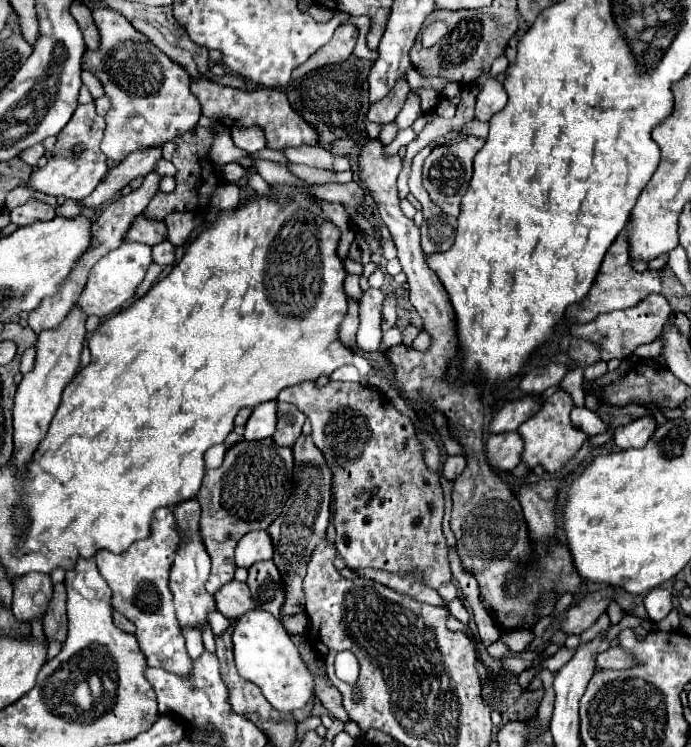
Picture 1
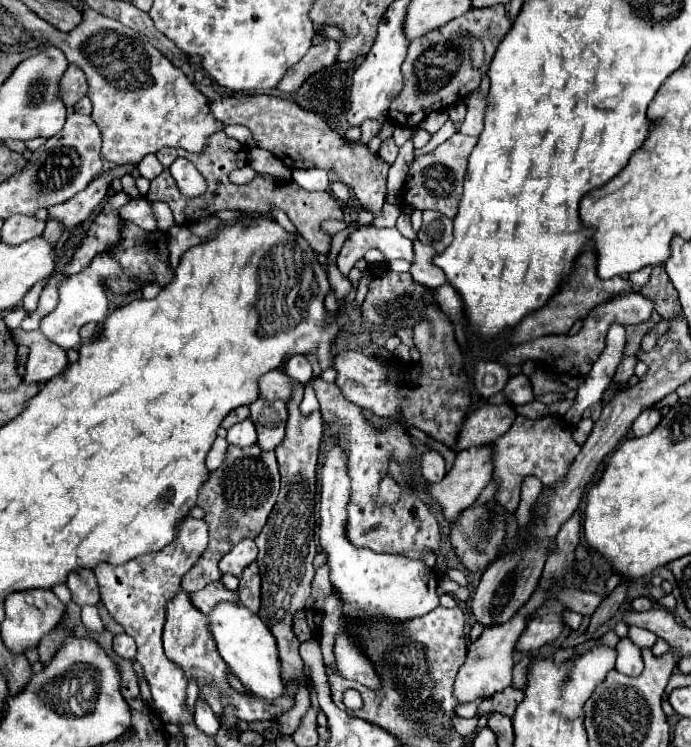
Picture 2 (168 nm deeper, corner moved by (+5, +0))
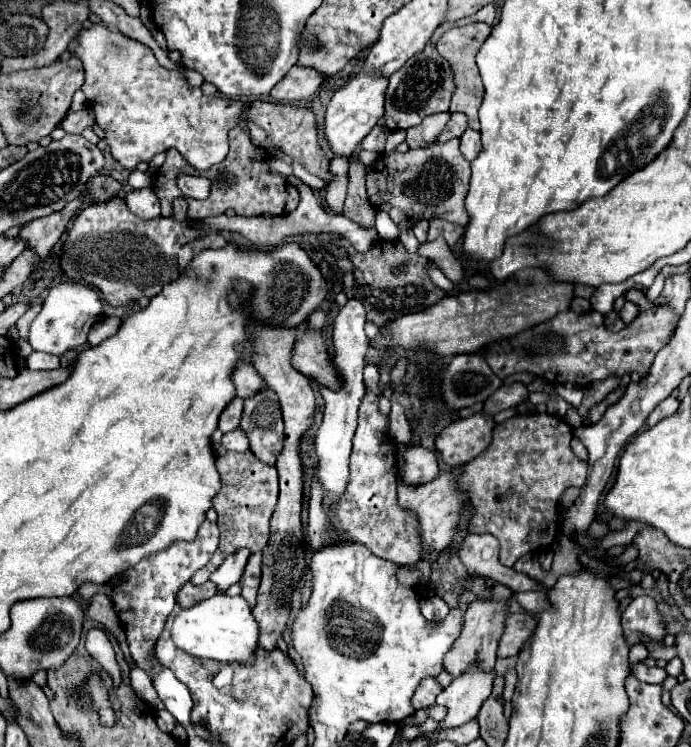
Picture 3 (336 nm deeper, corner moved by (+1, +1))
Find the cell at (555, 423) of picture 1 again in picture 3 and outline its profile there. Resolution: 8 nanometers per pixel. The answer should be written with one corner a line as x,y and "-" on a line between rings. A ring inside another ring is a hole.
548,412
516,414
514,418
510,418
510,420
502,422
502,424
498,424
496,430
494,430
494,440
492,440
490,448
486,448
486,452
482,452
482,456
476,456
470,464
464,466
464,474
460,476
460,484
462,484
464,490
470,492
470,504
474,506
474,518
470,520
470,532
476,532
476,534
484,534
484,532
486,532
486,534
496,536
496,538
500,540
500,562
502,562
504,566
514,566
514,562
516,562
520,556
524,556
524,554
530,552
530,550
538,550
538,548
550,546
550,544
554,542
554,538
558,536
558,522
560,522
560,512
556,510
556,508
558,508
558,500
560,500
560,496
564,494
566,488
570,488
570,486
578,486
578,488
584,486
584,482
586,482
586,468
588,468
588,464
586,464
584,460
580,460
580,458
572,452
572,448
570,448
572,436
574,435
570,424
558,416
548,414

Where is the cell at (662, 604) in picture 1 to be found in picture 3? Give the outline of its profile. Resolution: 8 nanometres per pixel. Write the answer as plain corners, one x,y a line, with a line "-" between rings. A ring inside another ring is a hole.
638,596
630,602
626,612
622,614
622,628
628,644
630,638
636,638
640,632
648,634
652,640
664,638
664,628
656,612
656,602
648,596

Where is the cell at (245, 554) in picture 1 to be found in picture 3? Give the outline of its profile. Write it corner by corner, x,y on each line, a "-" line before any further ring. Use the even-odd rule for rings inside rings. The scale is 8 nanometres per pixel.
240,548
238,552
226,556
226,560
212,572
210,580
218,586
218,590
226,592
234,582
240,580
244,568
246,568
246,562
250,558
250,550
248,548

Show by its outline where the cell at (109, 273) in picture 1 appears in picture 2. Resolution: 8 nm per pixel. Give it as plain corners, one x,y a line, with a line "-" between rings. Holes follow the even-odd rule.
102,253
102,255
96,255
92,259
92,263
76,273
76,275
68,275
64,277
64,281
60,281
58,285
58,305
52,313
48,313
42,321
40,321
40,333
60,345
60,347
68,347
68,349
74,349
74,345
80,343
80,327
86,325
86,323
102,323
106,317
108,317
108,301
106,301
106,285
104,281
112,275
120,275
122,269
118,265
118,261
114,261
110,255

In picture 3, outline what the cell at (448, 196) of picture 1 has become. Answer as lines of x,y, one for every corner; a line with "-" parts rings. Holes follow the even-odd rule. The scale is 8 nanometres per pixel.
454,138
454,140
448,140
444,144
434,142
434,144
430,144
426,148
420,148
420,150
408,150
406,154
394,152
394,154
388,154
388,156
386,154
380,156
368,168
366,186
368,186
368,196
370,196
372,206
382,208
386,212
388,212
388,208
392,208
392,214
394,214
394,210
402,212
406,222
396,222
400,228
410,228
412,222
418,222
422,218
430,220
430,218
436,218
436,216
444,218
448,222
466,226
468,216
466,216
466,210
464,210
464,198
468,194
468,180
470,180
470,162
460,152
460,140

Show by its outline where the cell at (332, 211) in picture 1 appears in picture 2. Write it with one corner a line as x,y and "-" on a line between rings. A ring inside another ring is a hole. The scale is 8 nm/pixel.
218,131
210,137
210,143
206,147
206,153
188,153
184,149
174,149
174,147
164,147
156,153
158,161
162,163
164,171
152,179
152,185
150,185
150,191
148,191
148,199
150,201
164,201
170,205
172,213
174,213
174,221
178,225
192,225
199,219
210,217
216,213
216,211
222,211
222,209
240,209
244,213
260,213
260,215
268,215
274,207
276,209
282,209
290,221
298,227
300,235
310,243
310,247
316,251
316,253
322,253
326,255
328,249
330,249
330,235
324,235
320,231
320,223
326,221
326,219
338,219
342,221
342,209
340,205
336,203
336,199
332,195
328,195
328,191
306,191
302,189
300,185
296,185
294,181
280,181
280,179
274,179
274,177
254,177
250,183
246,185
234,185
228,175
230,171
234,169
240,169
248,163
248,147
244,147
242,143
238,143
236,139
230,139
226,137
224,131
-
178,157
186,157
188,161
191,161
196,169
204,175
204,179
208,181
208,191
200,197
184,197
180,195
174,179
170,177
168,173
168,167
174,159

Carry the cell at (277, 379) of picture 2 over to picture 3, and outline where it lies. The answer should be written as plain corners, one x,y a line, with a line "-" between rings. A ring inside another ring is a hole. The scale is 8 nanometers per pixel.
240,364
238,370
234,370
234,384
240,398
250,398
266,388
266,382
252,364

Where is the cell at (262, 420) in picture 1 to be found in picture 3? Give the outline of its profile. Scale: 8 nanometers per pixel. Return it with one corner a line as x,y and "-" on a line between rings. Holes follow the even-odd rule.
238,428
238,430
232,430
228,434
222,436
222,446
230,452
246,452
250,448
250,440
248,436

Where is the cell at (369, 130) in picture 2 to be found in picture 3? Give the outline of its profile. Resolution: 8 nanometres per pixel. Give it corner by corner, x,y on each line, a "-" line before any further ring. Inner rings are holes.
362,144
350,156
350,170
348,170
348,198
344,204
344,214
350,216
358,224
374,224
374,206
368,202
366,194
366,164
362,164
356,154
362,152

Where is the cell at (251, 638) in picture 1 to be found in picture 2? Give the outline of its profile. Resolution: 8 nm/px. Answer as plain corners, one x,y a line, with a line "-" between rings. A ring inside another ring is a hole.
220,601
208,615
208,627
220,657
230,667
230,671
244,683
248,691
266,697
270,701
282,695
284,683
280,677
278,649
270,629
260,621
256,613
250,613
250,609
246,609
240,603

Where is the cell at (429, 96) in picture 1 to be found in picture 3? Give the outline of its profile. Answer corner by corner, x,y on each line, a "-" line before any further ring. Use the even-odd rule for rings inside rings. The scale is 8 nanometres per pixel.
490,4
464,20
444,22
430,38
430,44
426,44
426,48
422,52
412,56
398,72
394,72
390,76
390,84
388,84
388,92
386,92
386,116
378,124
386,124
392,130
398,130
398,128
408,130
412,126
418,126
424,116
430,116
436,112
448,112
450,98
456,90
456,82
454,82
454,72
450,68
450,62
438,54
436,42
448,28
454,28
460,24
464,26
464,24
472,24
472,22
484,22
488,26
494,26
496,24
496,8
-
386,120
390,120
390,122
386,122

